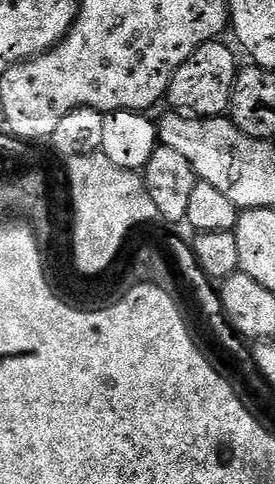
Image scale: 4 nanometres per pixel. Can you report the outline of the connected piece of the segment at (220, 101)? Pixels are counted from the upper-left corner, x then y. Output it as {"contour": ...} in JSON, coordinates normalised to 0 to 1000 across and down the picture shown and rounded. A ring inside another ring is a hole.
{"contour":[[[807,85],[745,89],[655,138],[618,169],[611,215],[618,213],[622,231],[687,238],[695,246],[789,246],[833,231],[836,213],[851,207],[851,169],[865,163],[873,145],[873,128],[865,130],[862,118],[851,116],[855,99],[840,97],[818,97]]]}

